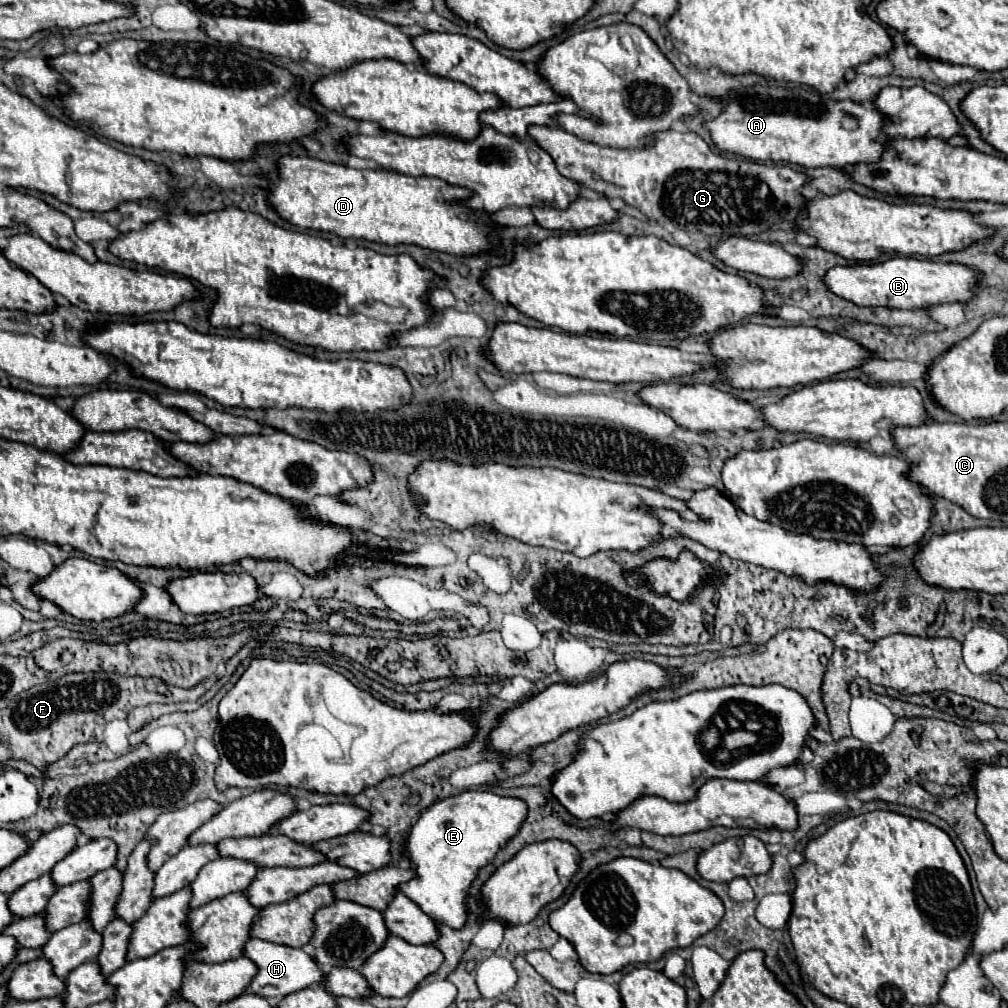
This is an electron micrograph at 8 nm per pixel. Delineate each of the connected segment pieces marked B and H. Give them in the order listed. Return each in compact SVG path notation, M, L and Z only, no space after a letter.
M894 256L878 264L834 266L824 276L826 288L836 296L842 296L844 300L850 300L852 304L910 308L910 310L920 310L932 304L966 302L972 296L972 288L976 280L978 280L978 272L974 268L962 264L918 260L910 256Z
M252 938L244 944L244 950L242 950L242 956L252 960L256 964L256 976L252 978L250 986L248 986L248 992L256 994L256 996L262 996L270 1002L276 1002L296 990L302 990L310 984L320 984L324 974L320 972L318 964L314 962L312 956L308 956L306 952L298 950L298 948L290 948L290 946L280 946L280 944L274 944L274 942L266 942L266 940L258 940L258 938Z

